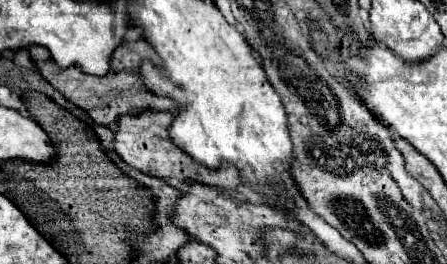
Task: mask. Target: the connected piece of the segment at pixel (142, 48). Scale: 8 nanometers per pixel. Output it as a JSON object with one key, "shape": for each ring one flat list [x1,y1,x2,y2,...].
{"shape":[[125,41,121,47,117,47,113,57,111,57,111,71,105,77,85,75,81,71,59,71,59,67,51,61,51,55,47,53,45,47,33,45,33,47,29,47,29,51,31,51,31,57,33,57,37,69,41,71,41,75,57,91,61,91,65,95,65,99,69,99,77,107,85,109,95,123,115,125,121,115,131,113,133,109,139,109,139,103,141,103,141,111,149,111,155,103,161,103,161,109,167,109,167,111,177,111,179,109,179,105,173,99,155,95,153,91,147,91,147,87,143,87,143,79,139,75,141,63,145,59,149,59,151,63,159,61,159,57,155,55,155,49,147,41,133,41,133,43]]}

